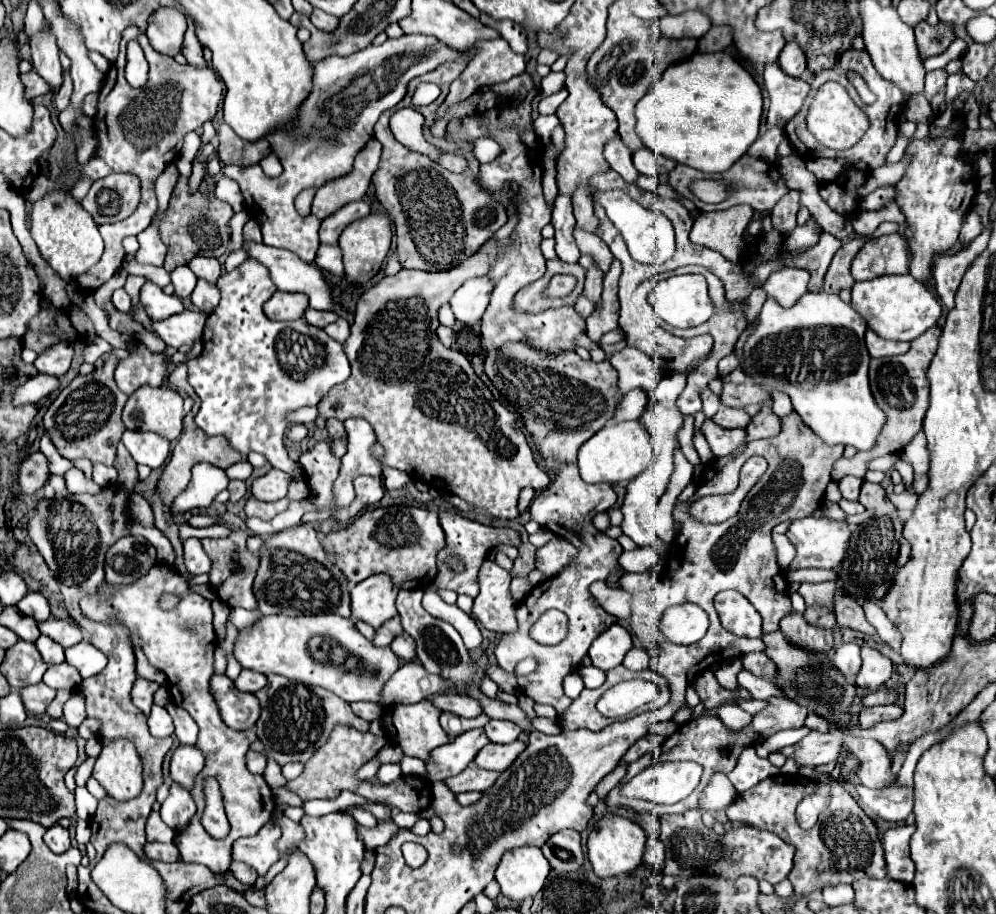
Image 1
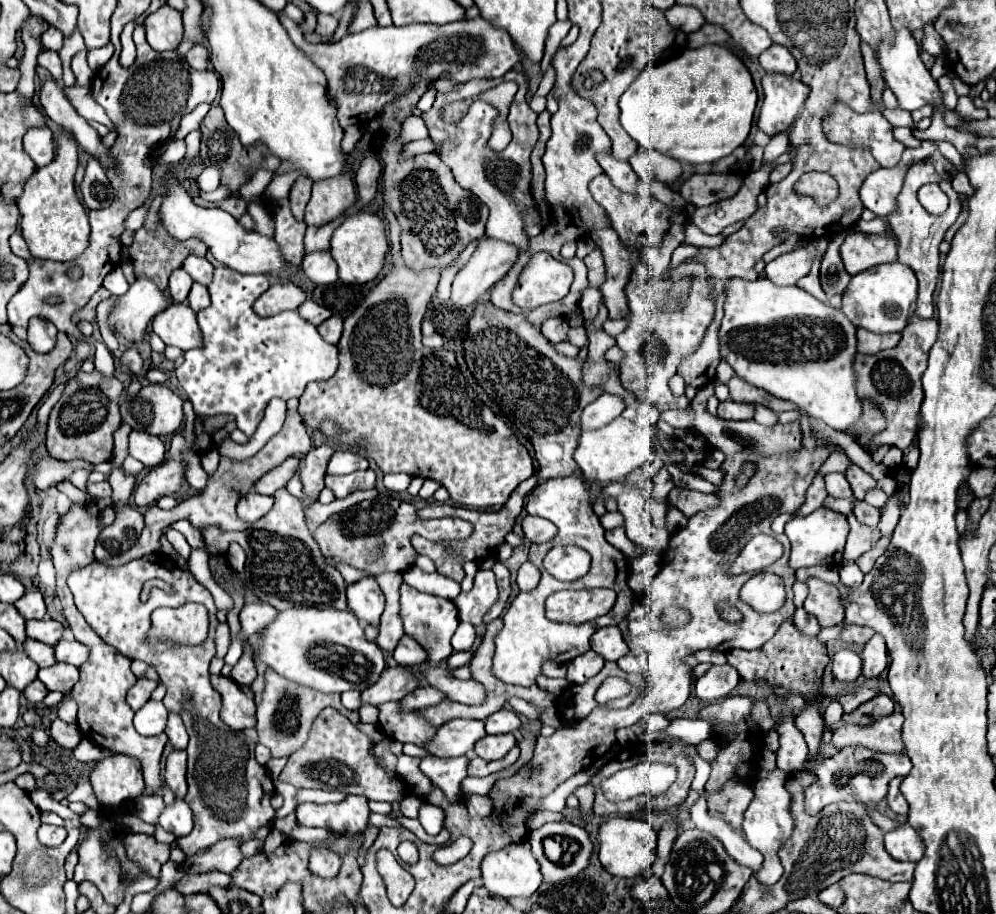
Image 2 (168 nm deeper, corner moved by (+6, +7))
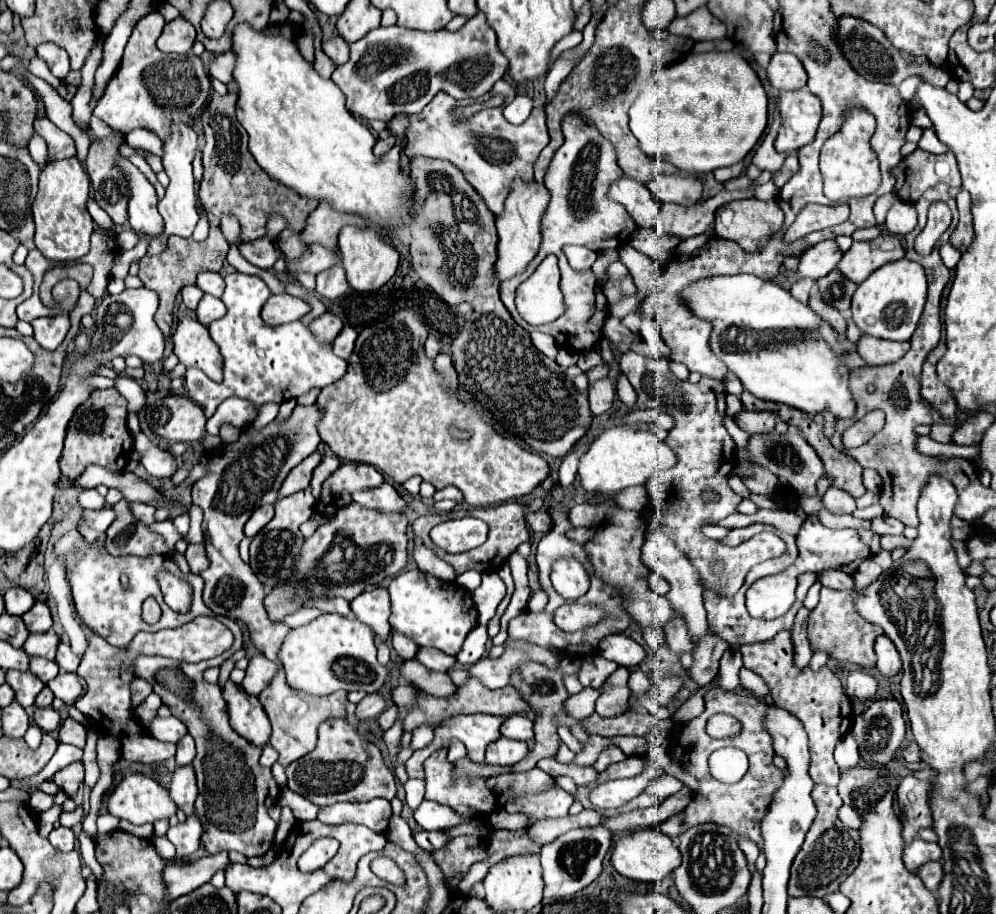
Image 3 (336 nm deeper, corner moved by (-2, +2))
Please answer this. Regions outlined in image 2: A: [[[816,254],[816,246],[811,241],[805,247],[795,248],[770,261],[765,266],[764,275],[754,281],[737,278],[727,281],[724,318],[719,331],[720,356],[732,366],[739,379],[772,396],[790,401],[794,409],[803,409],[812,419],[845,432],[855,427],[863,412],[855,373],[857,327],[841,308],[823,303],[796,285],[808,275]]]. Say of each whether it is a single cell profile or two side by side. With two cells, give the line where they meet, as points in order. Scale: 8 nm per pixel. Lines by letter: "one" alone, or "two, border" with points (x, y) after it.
A: two, border (764, 276), (780, 286), (795, 285)

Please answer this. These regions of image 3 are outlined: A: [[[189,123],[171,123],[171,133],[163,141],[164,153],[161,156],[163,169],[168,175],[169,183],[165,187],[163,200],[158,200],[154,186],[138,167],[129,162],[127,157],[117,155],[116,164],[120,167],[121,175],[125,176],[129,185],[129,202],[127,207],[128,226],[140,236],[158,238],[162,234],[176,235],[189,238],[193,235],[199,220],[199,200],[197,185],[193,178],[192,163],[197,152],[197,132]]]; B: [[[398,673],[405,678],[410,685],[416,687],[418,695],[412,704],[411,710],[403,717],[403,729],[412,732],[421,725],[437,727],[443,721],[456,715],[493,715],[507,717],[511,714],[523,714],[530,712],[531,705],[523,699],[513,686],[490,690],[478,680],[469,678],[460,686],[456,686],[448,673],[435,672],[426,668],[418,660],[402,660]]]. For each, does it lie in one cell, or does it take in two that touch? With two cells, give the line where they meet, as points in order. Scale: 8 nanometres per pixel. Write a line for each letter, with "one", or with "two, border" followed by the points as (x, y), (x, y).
A: two, border (159, 201), (156, 206), (163, 219), (165, 232)
B: two, border (458, 686), (453, 692), (445, 696), (431, 695), (421, 690), (418, 692)

